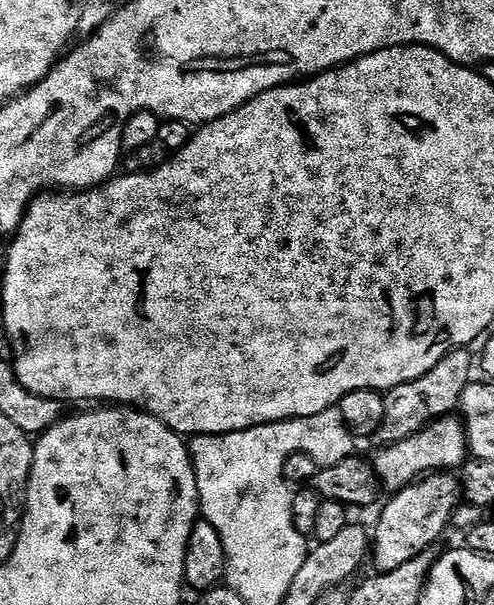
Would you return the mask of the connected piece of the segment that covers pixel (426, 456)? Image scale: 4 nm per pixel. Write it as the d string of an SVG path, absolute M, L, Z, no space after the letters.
M450 415L440 417L438 421L423 427L423 431L411 435L411 439L403 439L394 445L381 447L381 450L371 457L371 464L377 473L378 482L384 488L386 485L389 491L396 491L405 489L414 481L431 473L460 470L469 456L464 424L460 416Z

